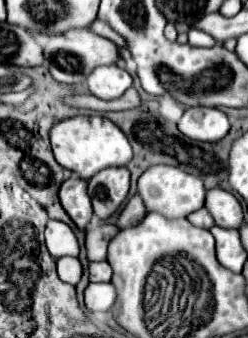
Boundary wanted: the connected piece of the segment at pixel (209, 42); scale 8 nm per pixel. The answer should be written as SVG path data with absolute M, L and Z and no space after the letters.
M191 28L191 30L189 30L189 44L191 44L191 46L197 46L197 48L211 48L211 46L215 46L217 42L215 42L213 36L205 34L203 30Z

